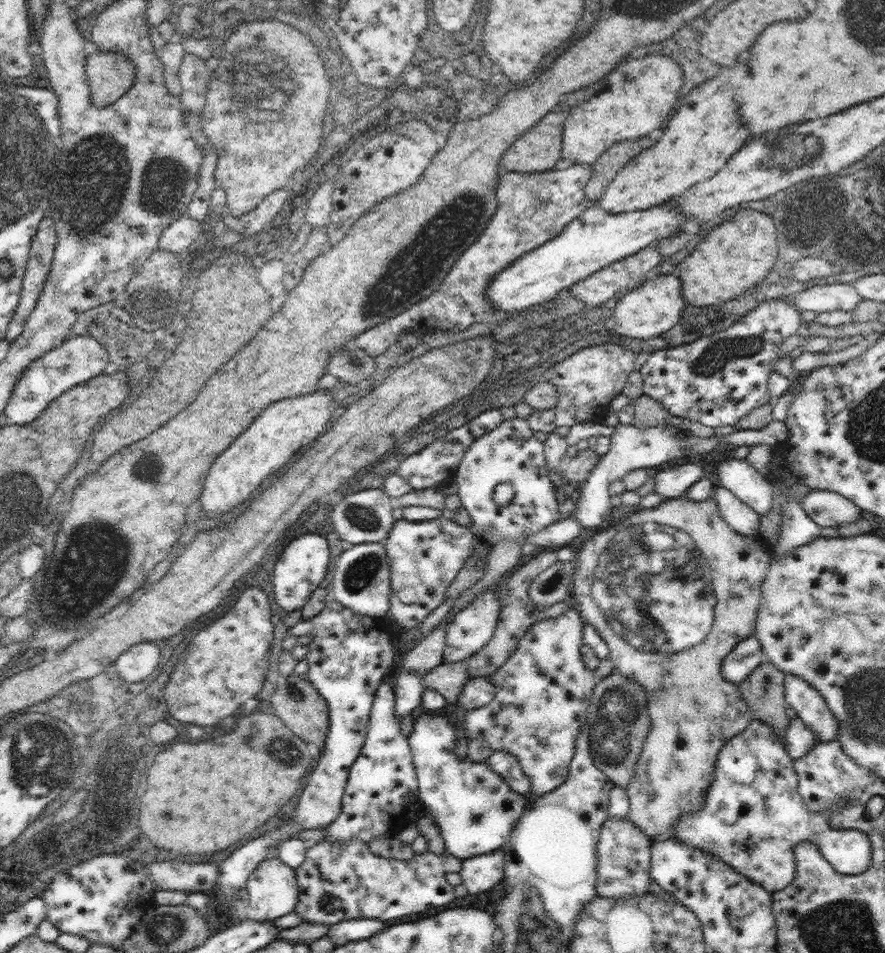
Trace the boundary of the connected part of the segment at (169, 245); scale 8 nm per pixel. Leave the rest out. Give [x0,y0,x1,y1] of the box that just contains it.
[159,215,203,254]

